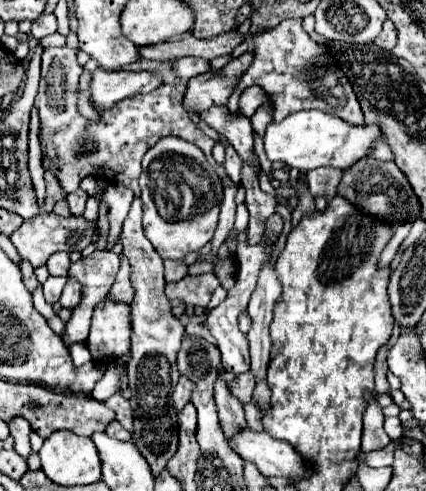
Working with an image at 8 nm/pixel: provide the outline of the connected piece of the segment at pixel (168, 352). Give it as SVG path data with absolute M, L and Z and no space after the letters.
M136 197L132 201L132 209L124 221L124 229L120 235L120 243L124 247L122 257L130 263L130 281L134 287L134 303L132 303L132 357L128 363L130 377L130 405L134 413L134 435L132 441L148 461L154 475L162 467L166 467L168 459L174 455L178 447L178 411L172 407L172 391L178 383L178 367L176 353L180 349L180 341L184 337L184 325L170 313L170 301L164 295L164 267L162 257L148 243L142 229L142 203Z

